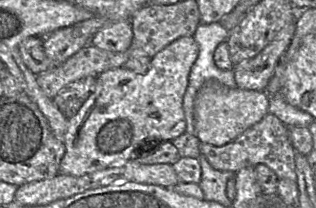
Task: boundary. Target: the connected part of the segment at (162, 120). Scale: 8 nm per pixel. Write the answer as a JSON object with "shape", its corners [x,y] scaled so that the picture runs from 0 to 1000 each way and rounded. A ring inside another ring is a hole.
{"shape":[[[614,173],[573,178],[478,279],[465,337],[437,351],[392,322],[348,332],[304,370],[297,428],[237,558],[215,577],[199,659],[206,740],[190,779],[187,832],[263,846],[389,784],[459,721],[472,683],[544,678],[589,635],[579,471],[595,418],[598,361],[630,264]]]}

